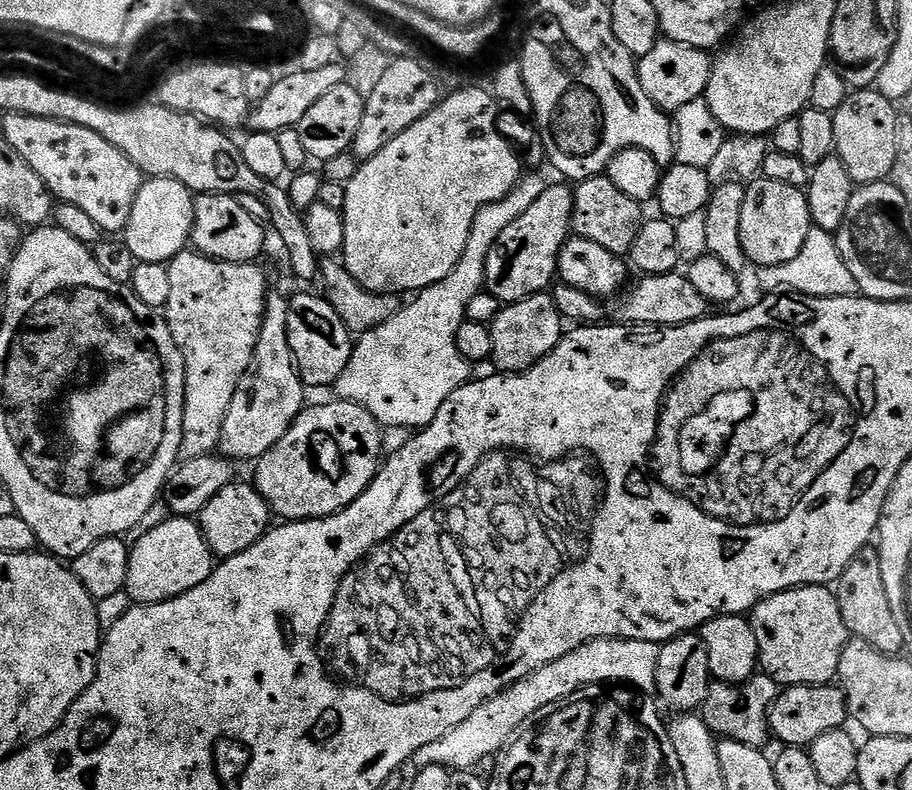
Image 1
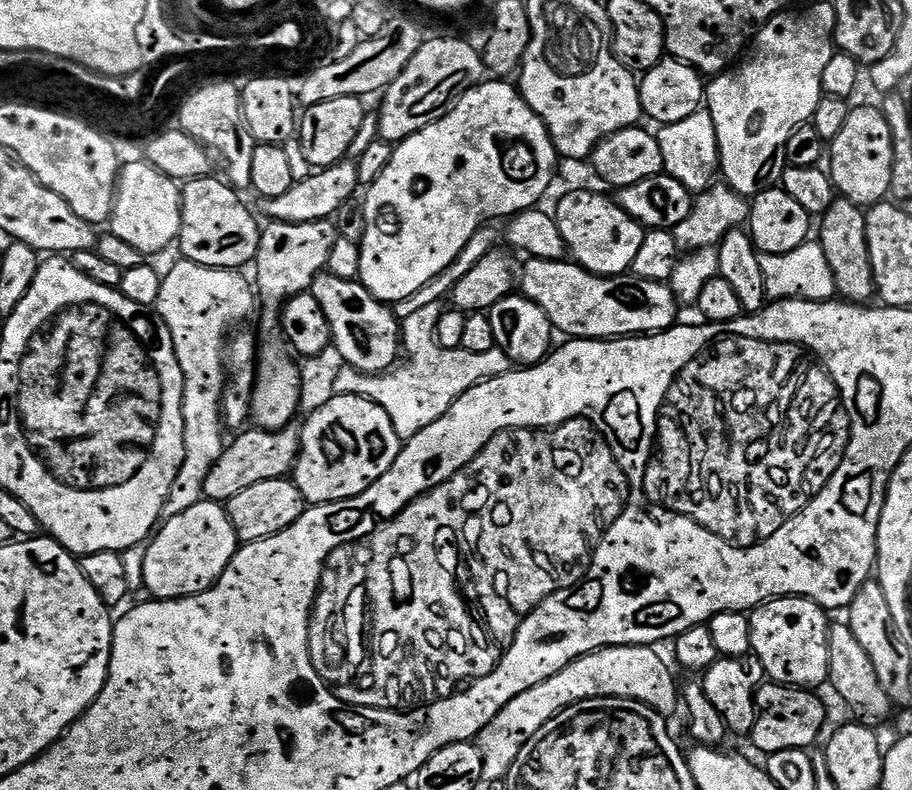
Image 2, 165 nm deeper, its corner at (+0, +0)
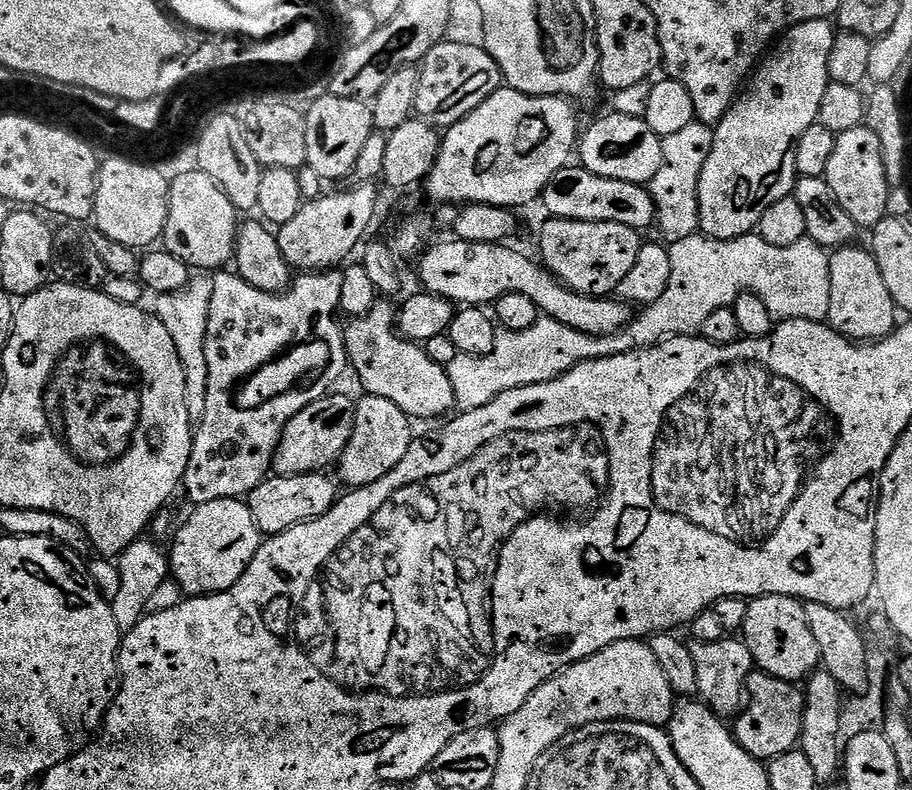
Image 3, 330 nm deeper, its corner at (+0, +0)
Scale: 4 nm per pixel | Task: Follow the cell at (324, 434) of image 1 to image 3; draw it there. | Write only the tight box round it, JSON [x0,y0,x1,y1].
[338,394,414,489]

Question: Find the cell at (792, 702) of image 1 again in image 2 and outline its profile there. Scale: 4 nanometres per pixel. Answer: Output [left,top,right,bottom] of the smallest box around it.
[750,682,824,754]

